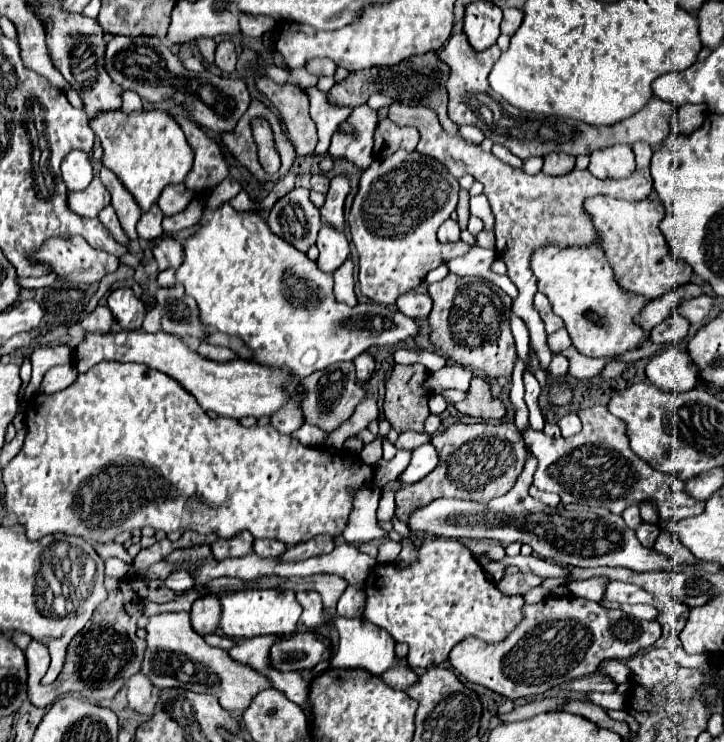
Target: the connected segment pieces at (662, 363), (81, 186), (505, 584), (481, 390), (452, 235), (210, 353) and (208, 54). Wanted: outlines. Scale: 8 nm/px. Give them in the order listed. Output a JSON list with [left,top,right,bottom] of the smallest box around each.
[[646,345,698,393],[62,151,92,191],[498,573,542,595],[458,377,506,419],[438,219,460,243],[198,343,236,361],[196,39,214,63]]

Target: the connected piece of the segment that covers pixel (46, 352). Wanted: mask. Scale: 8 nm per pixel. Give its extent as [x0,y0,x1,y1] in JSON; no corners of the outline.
[26,345,72,397]

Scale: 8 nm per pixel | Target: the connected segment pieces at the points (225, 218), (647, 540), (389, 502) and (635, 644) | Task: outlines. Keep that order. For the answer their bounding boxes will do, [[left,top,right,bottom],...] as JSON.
[[176,203,418,379],[636,523,658,547],[378,493,396,521],[448,595,661,699]]

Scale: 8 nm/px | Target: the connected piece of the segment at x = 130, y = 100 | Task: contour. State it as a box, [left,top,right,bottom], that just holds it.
[122,91,142,111]

